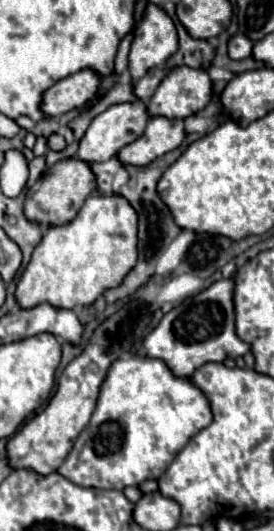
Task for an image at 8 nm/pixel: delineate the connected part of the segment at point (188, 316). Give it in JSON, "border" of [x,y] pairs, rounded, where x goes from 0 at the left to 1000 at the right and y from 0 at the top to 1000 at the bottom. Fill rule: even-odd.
{"border":[[[814,524],[777,531],[741,550],[668,565],[646,580],[609,588],[595,603],[529,633],[522,652],[536,670],[588,674],[631,697],[639,708],[697,708],[755,682],[814,682],[828,670],[865,674],[916,659],[858,629],[858,573],[850,573],[850,527]]]}

